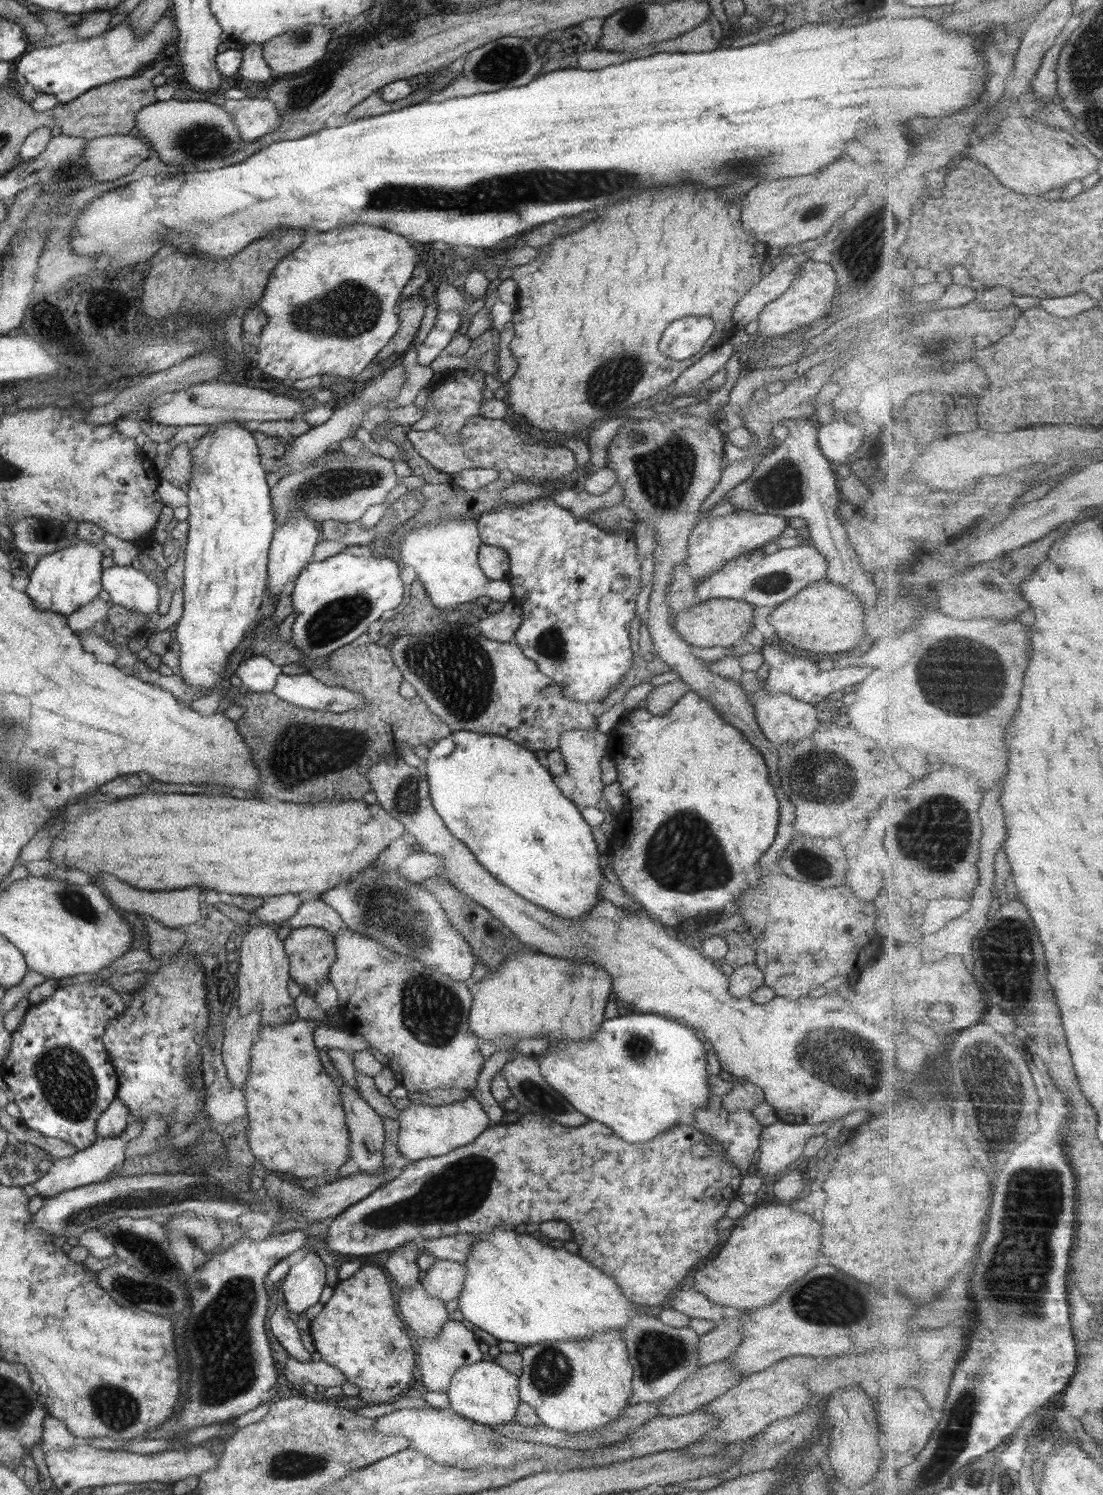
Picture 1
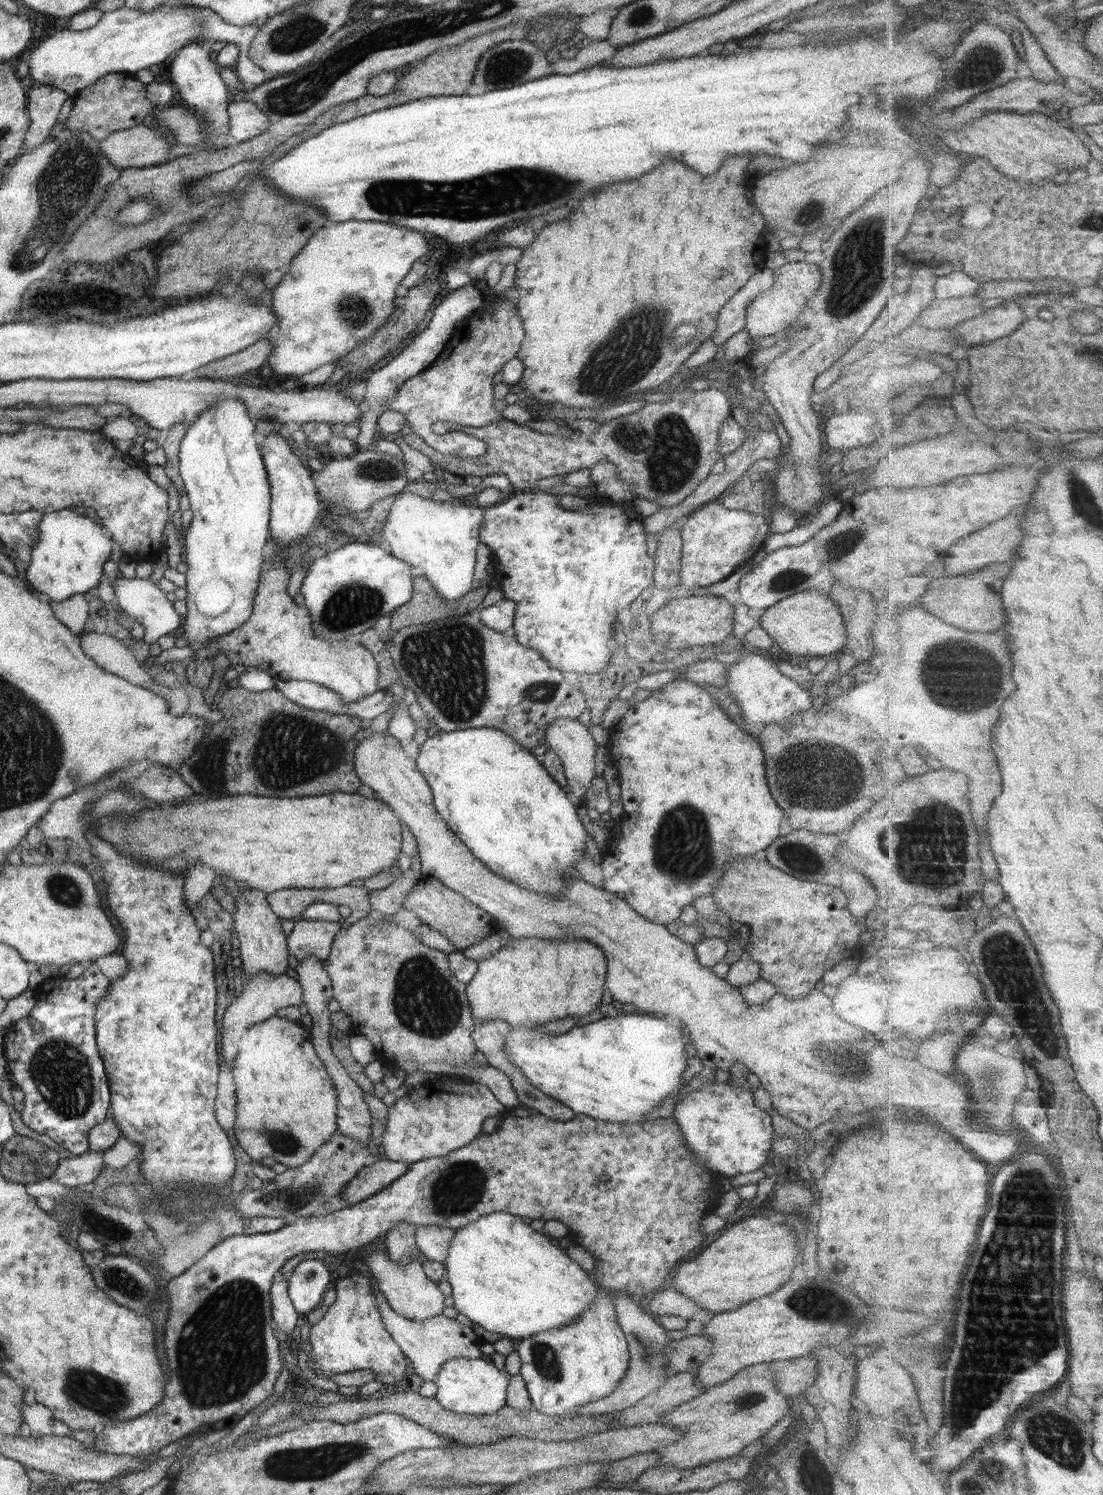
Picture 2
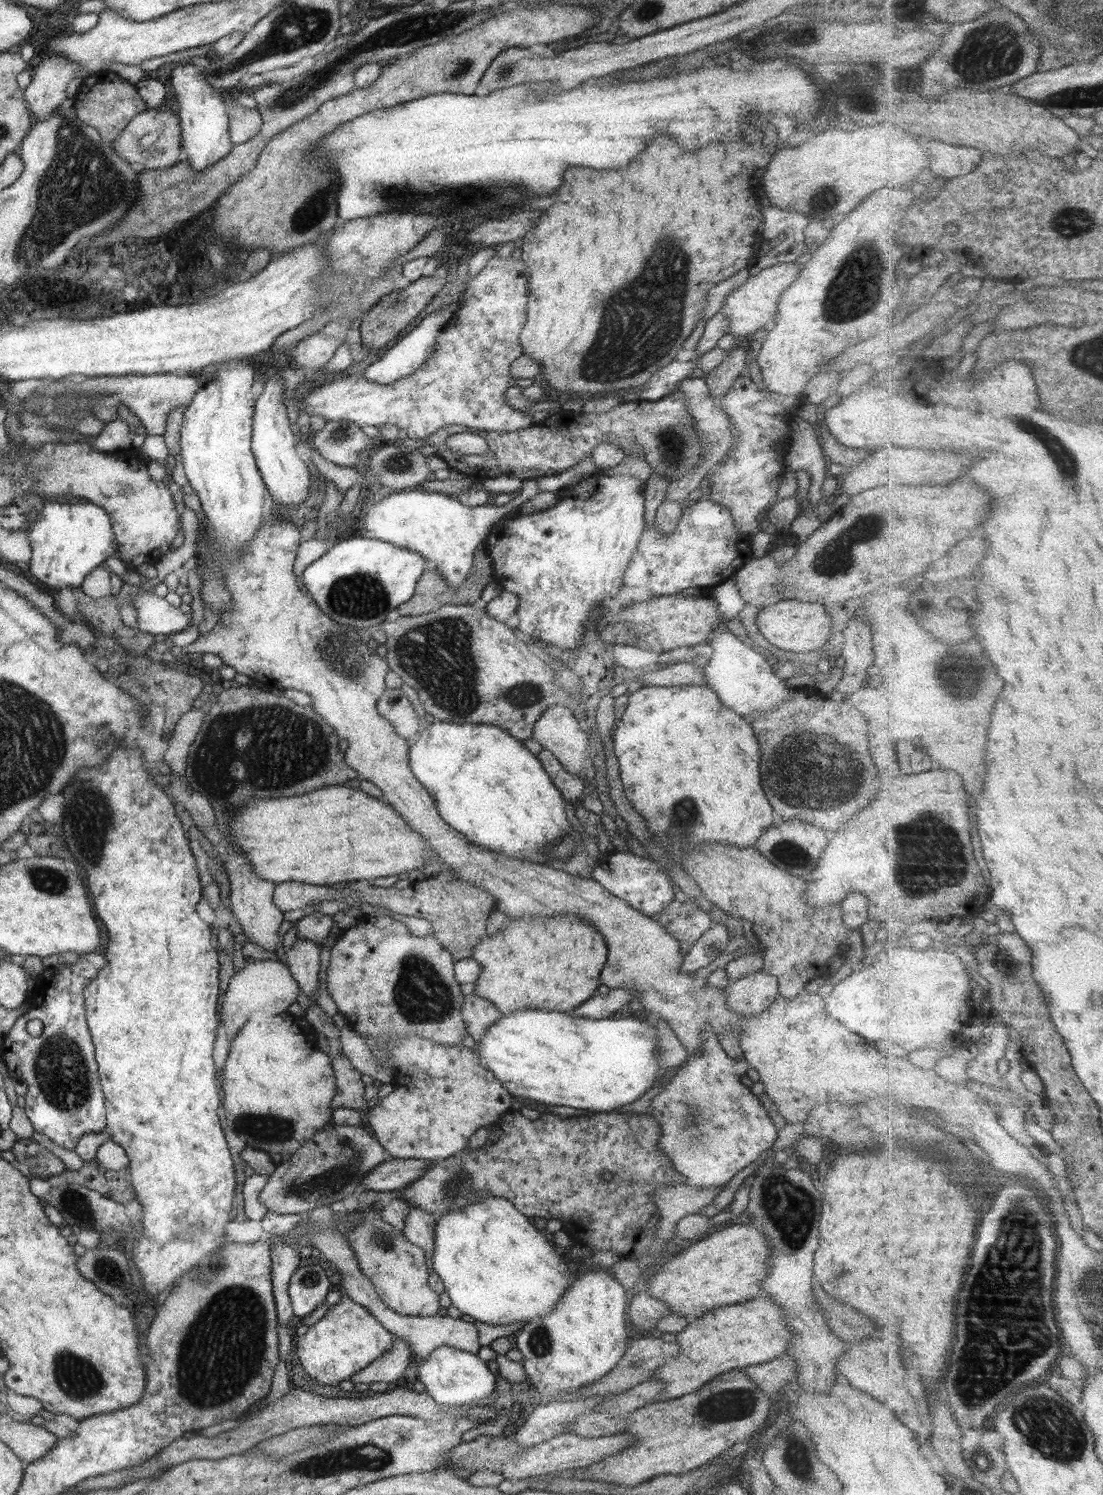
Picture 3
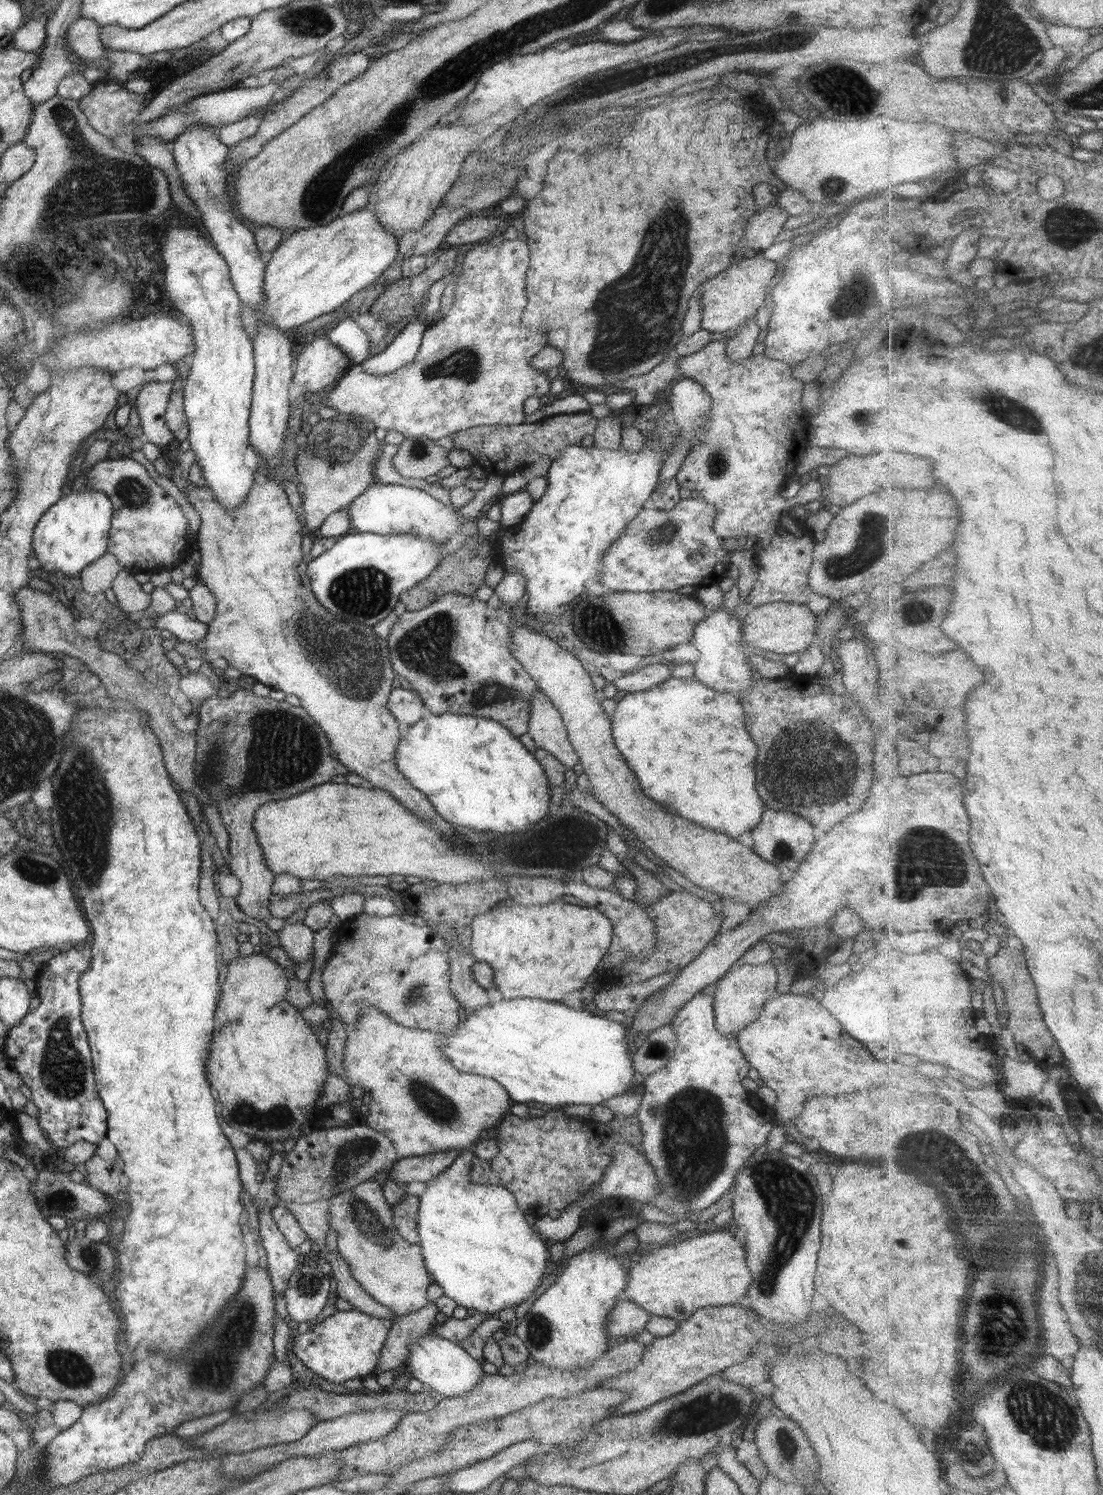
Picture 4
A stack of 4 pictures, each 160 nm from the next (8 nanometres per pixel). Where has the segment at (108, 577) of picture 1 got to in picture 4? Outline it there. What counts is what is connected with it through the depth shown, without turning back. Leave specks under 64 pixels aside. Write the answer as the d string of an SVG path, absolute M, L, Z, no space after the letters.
M176 610L160 614L153 620L152 627L157 630L167 630L177 640L185 643L195 643L203 638L207 625L191 617L190 613L179 614Z

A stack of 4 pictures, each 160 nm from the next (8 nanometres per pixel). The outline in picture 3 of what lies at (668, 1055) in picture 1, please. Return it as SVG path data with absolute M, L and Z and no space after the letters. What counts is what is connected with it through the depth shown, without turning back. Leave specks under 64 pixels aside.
M524 1008L517 1012L512 1012L507 1016L503 1016L501 1020L496 1020L485 1033L480 1042L475 1043L474 1052L479 1055L479 1062L491 1073L495 1075L502 1088L507 1091L513 1098L523 1097L534 1100L541 1104L552 1104L555 1106L568 1106L569 1108L579 1108L583 1111L595 1111L600 1113L608 1113L617 1111L626 1104L631 1104L639 1099L639 1096L645 1094L649 1087L653 1087L658 1083L658 1056L656 1055L656 1027L648 1025L646 1022L639 1021L635 1016L622 1016L619 1019L610 1019L610 1017L602 1019L579 1018L573 1016L569 1012L553 1012L552 1010L529 1010Z

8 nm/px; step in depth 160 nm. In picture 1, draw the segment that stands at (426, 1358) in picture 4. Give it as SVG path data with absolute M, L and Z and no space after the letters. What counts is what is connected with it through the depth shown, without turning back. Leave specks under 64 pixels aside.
M493 1360L463 1366L451 1377L446 1392L449 1408L476 1424L487 1426L507 1424L513 1421L517 1405L520 1403L517 1381L518 1376L509 1374Z

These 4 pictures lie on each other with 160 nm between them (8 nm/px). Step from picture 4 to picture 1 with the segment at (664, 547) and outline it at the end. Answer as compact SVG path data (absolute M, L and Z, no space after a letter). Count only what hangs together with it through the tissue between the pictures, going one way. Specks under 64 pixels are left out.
M735 510L727 515L719 517L710 517L705 515L693 525L691 532L689 533L687 543L687 560L685 567L687 573L694 580L695 584L698 580L714 570L717 570L720 566L723 566L725 561L730 561L732 558L738 557L739 554L746 550L759 549L765 544L775 541L783 529L788 526L788 518L782 516L773 516L771 514L755 514L751 512L745 512L744 510Z

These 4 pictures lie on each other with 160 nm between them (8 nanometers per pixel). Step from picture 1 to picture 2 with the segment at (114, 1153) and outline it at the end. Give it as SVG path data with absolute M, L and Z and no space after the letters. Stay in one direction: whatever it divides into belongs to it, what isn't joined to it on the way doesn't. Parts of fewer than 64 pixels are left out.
M87 1150L80 1155L60 1158L50 1178L53 1182L65 1186L67 1190L78 1188L99 1176L105 1166L103 1155L104 1151Z

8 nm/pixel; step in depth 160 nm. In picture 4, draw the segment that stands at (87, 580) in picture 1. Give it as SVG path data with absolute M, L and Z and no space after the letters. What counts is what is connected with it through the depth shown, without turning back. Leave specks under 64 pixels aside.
M77 484L71 492L50 506L36 522L32 532L32 554L43 572L78 574L106 552L112 515L110 500L100 492Z

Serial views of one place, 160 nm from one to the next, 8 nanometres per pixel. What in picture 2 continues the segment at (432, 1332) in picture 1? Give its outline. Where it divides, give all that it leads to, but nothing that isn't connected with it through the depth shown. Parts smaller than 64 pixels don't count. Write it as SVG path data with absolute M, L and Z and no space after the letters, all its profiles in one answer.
M381 1249L381 1251L375 1251L369 1255L366 1265L369 1268L369 1274L373 1276L372 1280L375 1281L378 1291L398 1316L421 1322L429 1317L442 1315L444 1296L438 1286L425 1276L421 1261L412 1260L405 1264L397 1264L388 1259L386 1249Z

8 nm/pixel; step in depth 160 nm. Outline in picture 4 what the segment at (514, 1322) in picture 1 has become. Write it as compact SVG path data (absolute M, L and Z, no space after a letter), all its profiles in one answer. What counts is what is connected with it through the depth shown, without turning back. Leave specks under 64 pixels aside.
M467 1148L459 1151L444 1171L445 1177L429 1185L419 1197L416 1220L418 1246L432 1283L441 1287L447 1298L467 1311L473 1310L491 1318L501 1310L520 1305L535 1292L541 1278L547 1275L547 1246L543 1238L533 1232L531 1221L518 1209L514 1196L506 1188L468 1181L467 1173L473 1157L474 1152Z

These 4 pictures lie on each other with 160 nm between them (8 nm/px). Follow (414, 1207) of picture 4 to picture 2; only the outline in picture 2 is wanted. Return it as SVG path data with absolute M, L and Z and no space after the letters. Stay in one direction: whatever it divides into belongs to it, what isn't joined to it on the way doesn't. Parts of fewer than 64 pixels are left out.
M417 1226L414 1239L422 1259L444 1264L454 1234L447 1227Z

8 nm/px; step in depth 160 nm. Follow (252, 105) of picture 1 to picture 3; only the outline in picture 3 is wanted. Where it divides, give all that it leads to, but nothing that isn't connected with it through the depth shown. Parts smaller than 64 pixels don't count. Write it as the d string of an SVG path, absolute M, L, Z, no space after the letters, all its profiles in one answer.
M234 103L228 106L228 134L233 145L243 144L260 132L262 118L255 108Z

